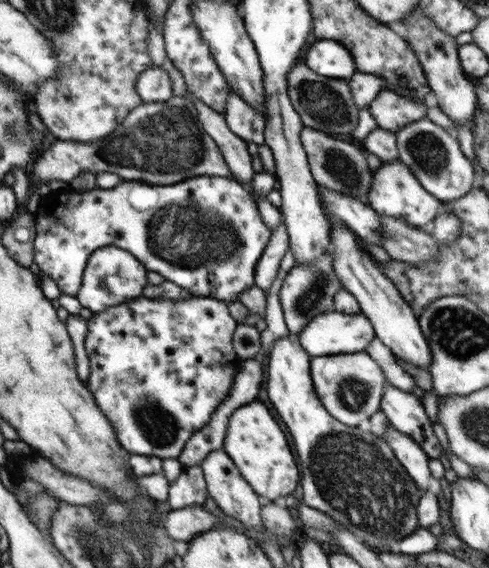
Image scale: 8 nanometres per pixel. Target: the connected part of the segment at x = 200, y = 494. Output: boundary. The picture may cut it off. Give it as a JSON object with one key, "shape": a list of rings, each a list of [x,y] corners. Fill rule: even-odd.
{"shape":[[[200,465],[184,466],[168,490],[169,506],[173,510],[186,506],[202,506],[207,497],[206,480]]]}

